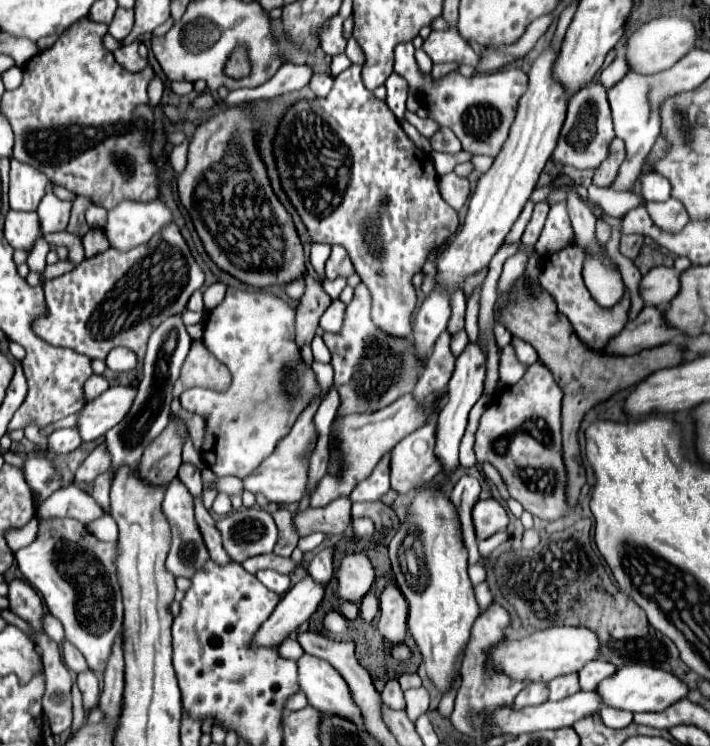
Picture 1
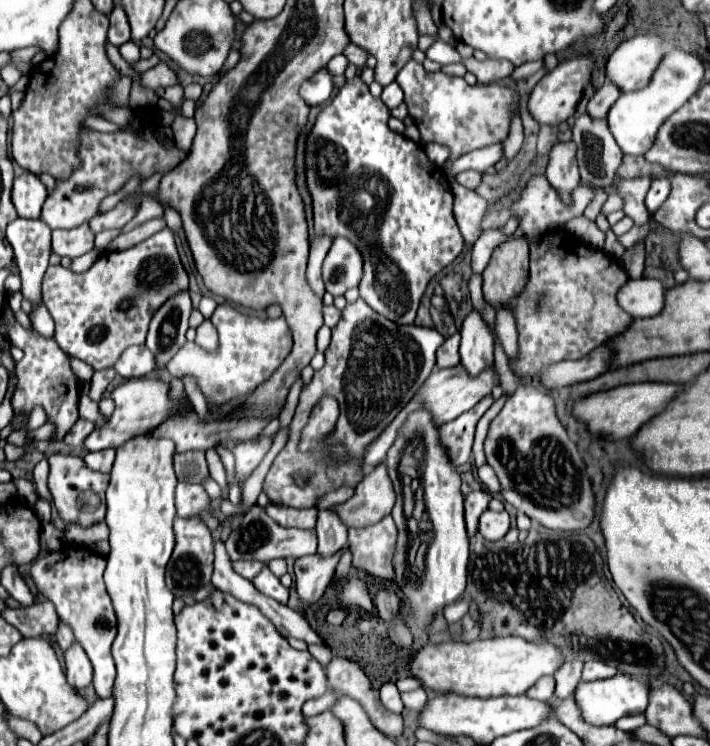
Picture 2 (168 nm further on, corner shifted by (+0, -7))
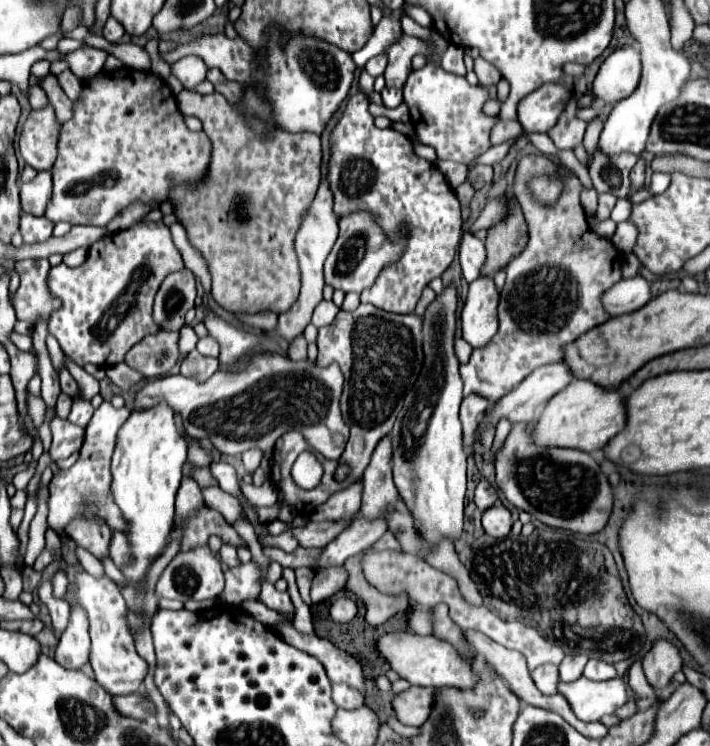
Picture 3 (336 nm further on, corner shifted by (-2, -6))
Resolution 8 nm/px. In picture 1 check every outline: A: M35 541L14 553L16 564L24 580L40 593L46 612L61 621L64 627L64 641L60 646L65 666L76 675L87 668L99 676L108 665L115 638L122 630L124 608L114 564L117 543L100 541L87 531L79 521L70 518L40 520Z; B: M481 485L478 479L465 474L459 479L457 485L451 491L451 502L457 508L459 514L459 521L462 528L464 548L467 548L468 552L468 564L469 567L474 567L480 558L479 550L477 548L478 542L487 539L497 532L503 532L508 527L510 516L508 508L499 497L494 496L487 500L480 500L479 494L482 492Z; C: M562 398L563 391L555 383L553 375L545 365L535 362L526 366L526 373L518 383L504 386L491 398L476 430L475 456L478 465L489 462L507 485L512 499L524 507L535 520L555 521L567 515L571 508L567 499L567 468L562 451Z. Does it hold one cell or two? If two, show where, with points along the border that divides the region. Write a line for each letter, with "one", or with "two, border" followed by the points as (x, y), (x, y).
A: two, border (64, 639), (66, 638), (82, 655), (88, 667)
B: two, border (479, 500), (471, 509), (471, 519), (477, 542)
C: one

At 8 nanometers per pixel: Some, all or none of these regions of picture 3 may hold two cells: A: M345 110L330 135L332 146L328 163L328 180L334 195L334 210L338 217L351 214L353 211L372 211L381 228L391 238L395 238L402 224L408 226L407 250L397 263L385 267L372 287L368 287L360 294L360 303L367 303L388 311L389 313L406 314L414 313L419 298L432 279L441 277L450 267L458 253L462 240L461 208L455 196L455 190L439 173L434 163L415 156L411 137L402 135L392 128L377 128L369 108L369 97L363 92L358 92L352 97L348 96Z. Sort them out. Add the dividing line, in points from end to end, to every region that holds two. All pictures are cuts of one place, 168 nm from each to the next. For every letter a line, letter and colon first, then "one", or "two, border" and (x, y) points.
A: one

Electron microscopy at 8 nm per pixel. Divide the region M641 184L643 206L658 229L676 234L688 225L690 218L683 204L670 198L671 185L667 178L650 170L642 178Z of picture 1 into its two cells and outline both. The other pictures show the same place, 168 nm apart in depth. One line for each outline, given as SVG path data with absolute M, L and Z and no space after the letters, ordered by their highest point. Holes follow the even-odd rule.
M650 170L641 181L643 203L663 202L670 199L671 185L661 173Z
M667 199L663 202L646 202L643 203L649 217L654 221L658 229L669 234L679 233L688 225L689 215L683 204L677 199Z

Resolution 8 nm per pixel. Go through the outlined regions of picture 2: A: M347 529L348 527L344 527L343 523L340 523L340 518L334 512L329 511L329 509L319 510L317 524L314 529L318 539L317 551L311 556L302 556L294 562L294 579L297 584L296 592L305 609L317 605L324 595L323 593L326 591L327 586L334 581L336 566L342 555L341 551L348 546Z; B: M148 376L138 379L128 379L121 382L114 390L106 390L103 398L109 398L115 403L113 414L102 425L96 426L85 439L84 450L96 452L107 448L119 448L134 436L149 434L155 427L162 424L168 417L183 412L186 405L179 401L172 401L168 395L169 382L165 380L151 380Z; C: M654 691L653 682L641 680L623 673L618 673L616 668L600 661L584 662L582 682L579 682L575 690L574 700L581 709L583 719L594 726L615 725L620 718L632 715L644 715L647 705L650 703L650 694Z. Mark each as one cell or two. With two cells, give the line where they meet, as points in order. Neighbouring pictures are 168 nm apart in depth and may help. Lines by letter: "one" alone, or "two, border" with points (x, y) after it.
A: two, border (316, 552), (321, 558), (328, 558), (340, 552)
B: one
C: two, border (617, 672), (615, 675), (604, 679), (582, 681)

